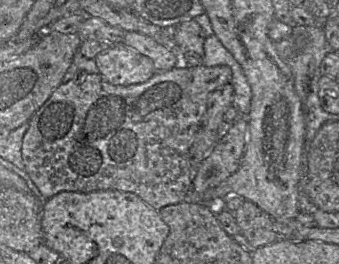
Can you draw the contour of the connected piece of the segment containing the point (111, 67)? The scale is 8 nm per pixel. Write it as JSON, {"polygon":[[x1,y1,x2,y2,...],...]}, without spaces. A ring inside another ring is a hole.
{"polygon":[[126,44,113,45,94,59,99,73,112,85,144,83,156,73,149,57]]}

